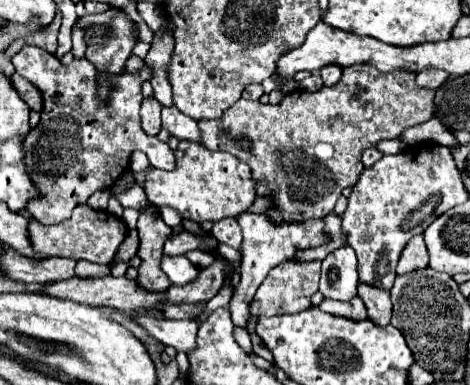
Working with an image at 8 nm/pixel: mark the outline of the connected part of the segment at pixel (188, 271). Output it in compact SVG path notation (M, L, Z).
M162 256L160 268L172 280L172 284L188 284L198 276L198 268L190 264L184 256Z

